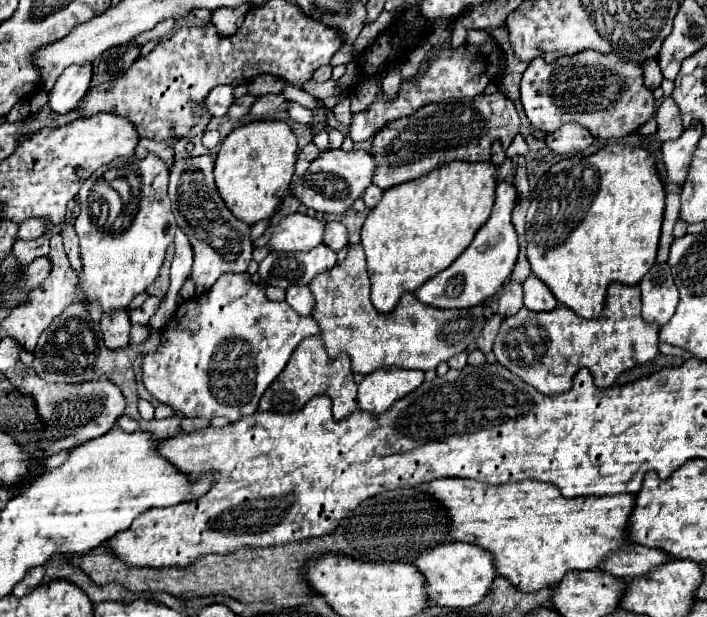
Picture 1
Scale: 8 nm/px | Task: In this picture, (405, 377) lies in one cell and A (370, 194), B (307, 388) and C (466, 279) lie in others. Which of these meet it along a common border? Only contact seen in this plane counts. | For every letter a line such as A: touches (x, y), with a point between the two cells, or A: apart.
A: apart
B: touches (357, 396)
C: apart

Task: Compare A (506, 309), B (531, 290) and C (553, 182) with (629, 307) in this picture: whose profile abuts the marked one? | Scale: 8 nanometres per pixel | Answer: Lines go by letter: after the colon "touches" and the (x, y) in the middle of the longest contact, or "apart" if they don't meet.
A: touches (513, 313)
B: touches (540, 311)
C: touches (603, 301)

